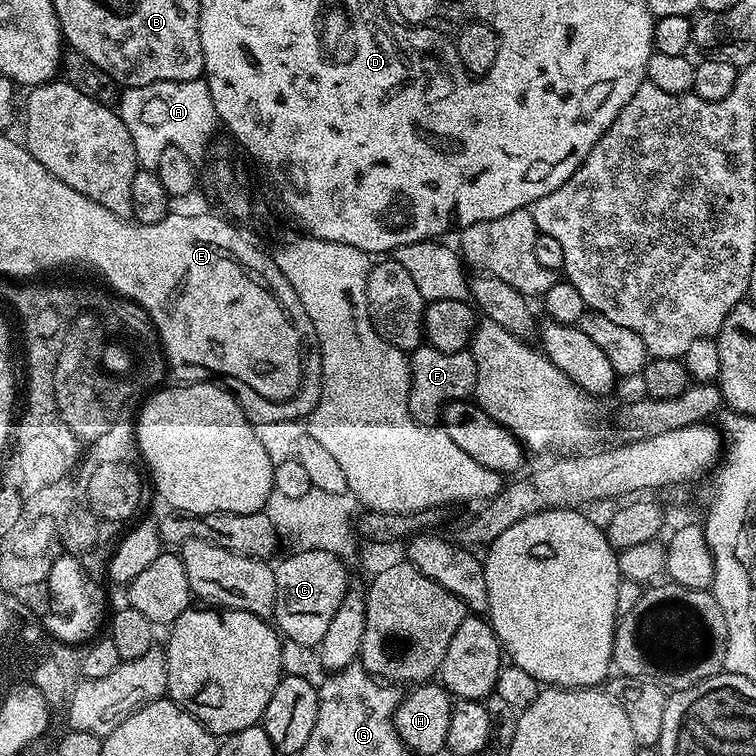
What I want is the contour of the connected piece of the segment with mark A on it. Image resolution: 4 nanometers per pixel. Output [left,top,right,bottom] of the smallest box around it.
[118,80,218,170]

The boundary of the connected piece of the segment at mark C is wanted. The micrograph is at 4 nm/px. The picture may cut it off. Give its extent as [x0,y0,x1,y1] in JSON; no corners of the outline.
[274,548,350,646]

